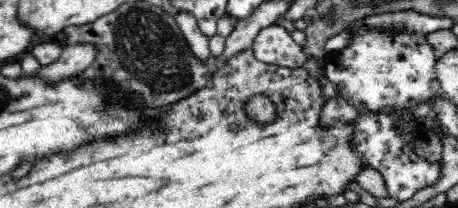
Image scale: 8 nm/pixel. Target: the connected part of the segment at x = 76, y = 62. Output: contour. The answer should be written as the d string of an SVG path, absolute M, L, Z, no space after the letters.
M76 42L74 46L66 46L62 50L62 56L50 64L38 70L38 74L46 80L46 82L60 82L68 76L74 76L76 72L82 72L86 68L92 66L92 62L96 60L96 46L89 42Z

